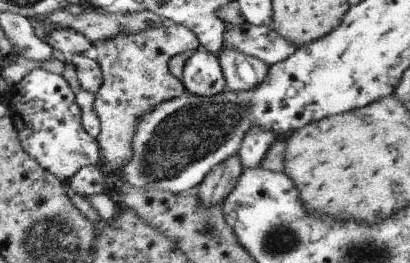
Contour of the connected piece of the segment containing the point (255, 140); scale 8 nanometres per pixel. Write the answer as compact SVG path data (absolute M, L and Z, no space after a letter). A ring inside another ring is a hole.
M251 128L242 139L237 154L241 170L259 167L274 139L271 132Z

